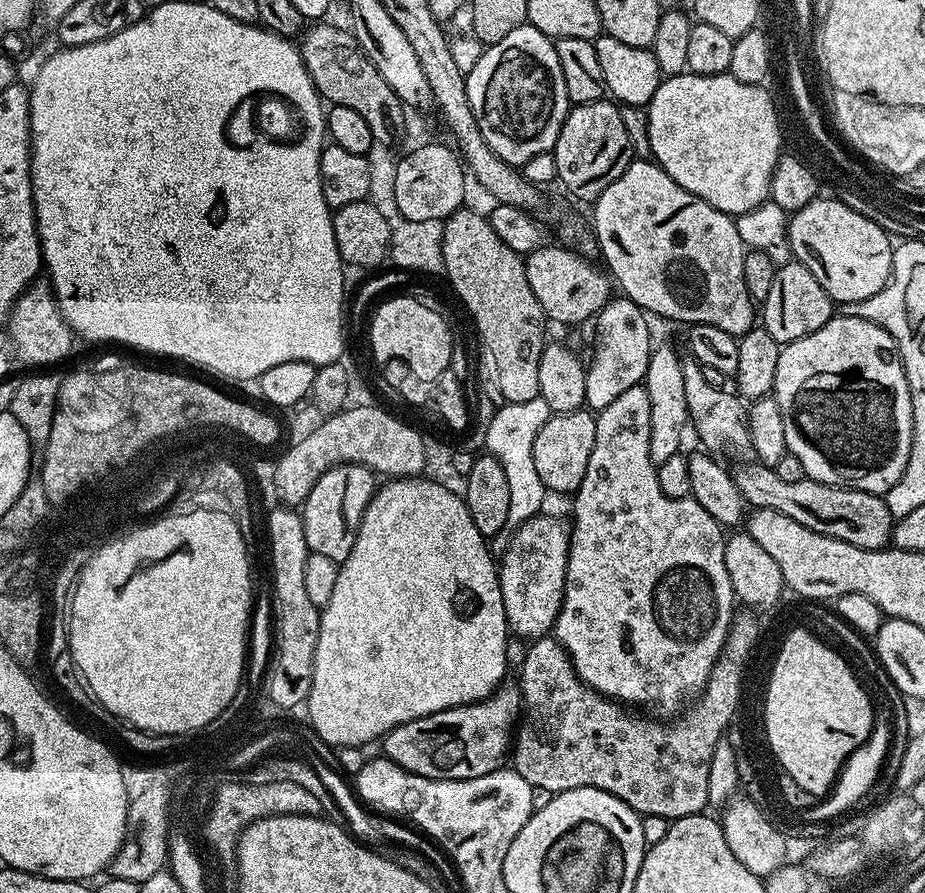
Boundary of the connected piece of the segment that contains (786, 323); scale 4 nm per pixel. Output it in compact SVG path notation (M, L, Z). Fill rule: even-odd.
M789 262L777 267L770 294L766 294L762 301L762 326L781 346L798 338L806 338L806 334L814 334L814 330L822 330L822 326L826 326L833 315L834 301L830 294L826 294L826 290L822 290L818 278L814 278L806 266Z

